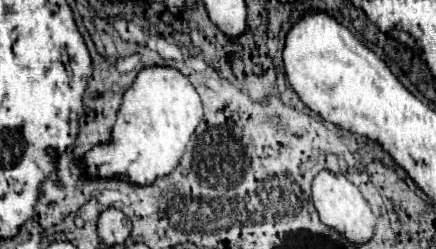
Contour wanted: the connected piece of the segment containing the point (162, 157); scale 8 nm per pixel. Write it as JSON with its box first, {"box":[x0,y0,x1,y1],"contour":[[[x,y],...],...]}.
{"box":[84,67,202,185],"contour":[[[144,67],[124,93],[112,141],[98,145],[84,159],[86,173],[94,177],[124,177],[136,185],[148,185],[180,163],[184,147],[200,121],[202,101],[186,75],[174,67]]]}

